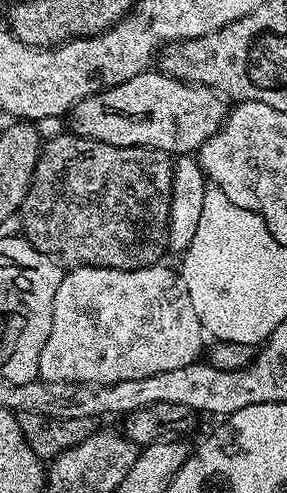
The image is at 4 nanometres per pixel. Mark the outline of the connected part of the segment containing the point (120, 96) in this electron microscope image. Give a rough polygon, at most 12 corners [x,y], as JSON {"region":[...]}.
{"region":[[148,70],[81,98],[76,136],[191,154],[218,92]]}

